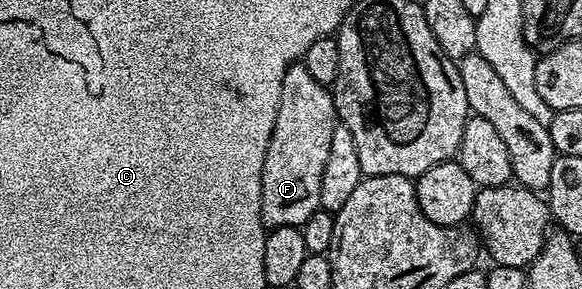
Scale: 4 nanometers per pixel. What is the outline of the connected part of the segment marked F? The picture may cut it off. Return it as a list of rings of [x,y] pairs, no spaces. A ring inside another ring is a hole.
[[[302,63],[291,65],[282,75],[282,95],[278,99],[278,119],[270,135],[266,163],[262,167],[260,214],[265,226],[299,227],[320,208],[322,171],[330,156],[330,135],[338,124],[329,86],[318,83]]]

